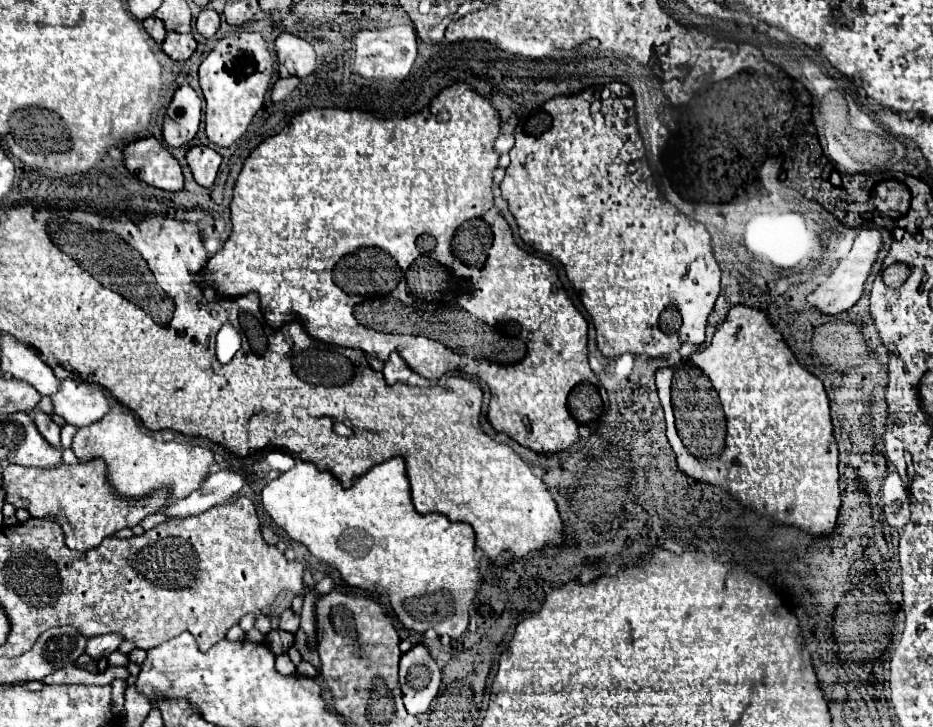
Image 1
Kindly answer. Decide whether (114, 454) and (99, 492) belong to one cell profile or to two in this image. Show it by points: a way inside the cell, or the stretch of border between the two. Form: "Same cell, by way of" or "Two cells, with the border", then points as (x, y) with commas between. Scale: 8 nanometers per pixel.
Two cells, with the border (81, 461), (104, 460), (109, 487), (112, 487), (118, 496), (131, 502), (149, 498), (154, 492), (159, 490)

